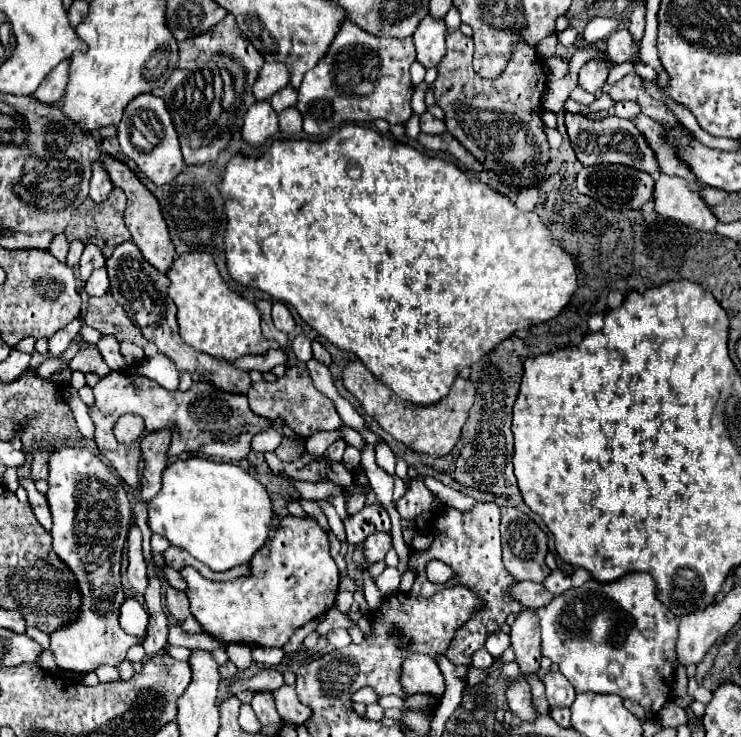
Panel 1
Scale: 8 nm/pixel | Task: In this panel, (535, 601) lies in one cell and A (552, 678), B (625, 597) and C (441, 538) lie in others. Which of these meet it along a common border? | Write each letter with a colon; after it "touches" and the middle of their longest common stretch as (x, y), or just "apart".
A: apart
B: touches (544, 604)
C: touches (511, 597)

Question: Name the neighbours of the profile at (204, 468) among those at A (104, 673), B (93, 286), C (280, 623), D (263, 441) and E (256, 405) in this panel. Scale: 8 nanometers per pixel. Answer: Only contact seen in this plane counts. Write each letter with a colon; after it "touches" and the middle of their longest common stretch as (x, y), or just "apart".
A: apart
B: apart
C: touches (256, 550)
D: apart
E: apart

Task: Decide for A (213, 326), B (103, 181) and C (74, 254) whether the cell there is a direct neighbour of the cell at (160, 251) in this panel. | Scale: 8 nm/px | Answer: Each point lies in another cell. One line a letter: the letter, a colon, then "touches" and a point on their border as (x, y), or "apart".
A: touches (171, 265)
B: touches (107, 172)
C: apart

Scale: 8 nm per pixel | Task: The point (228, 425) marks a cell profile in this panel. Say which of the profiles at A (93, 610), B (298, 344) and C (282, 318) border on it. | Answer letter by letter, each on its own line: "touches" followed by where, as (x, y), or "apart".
A: touches (115, 472)
B: apart
C: apart

